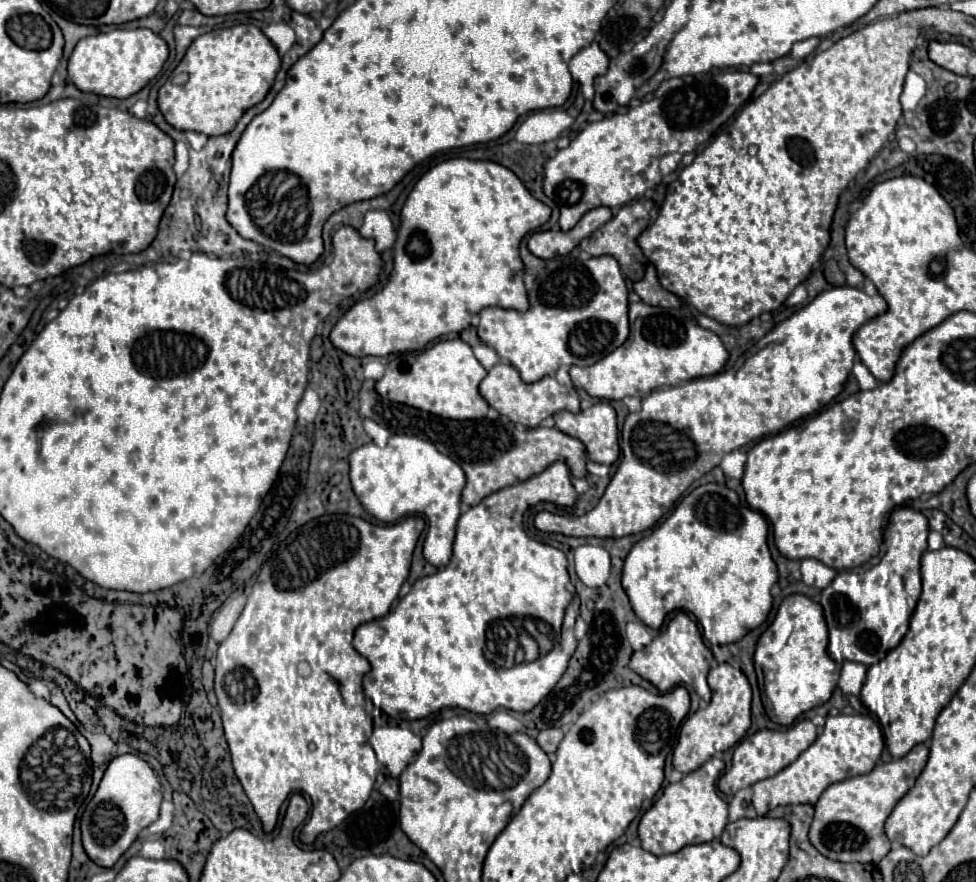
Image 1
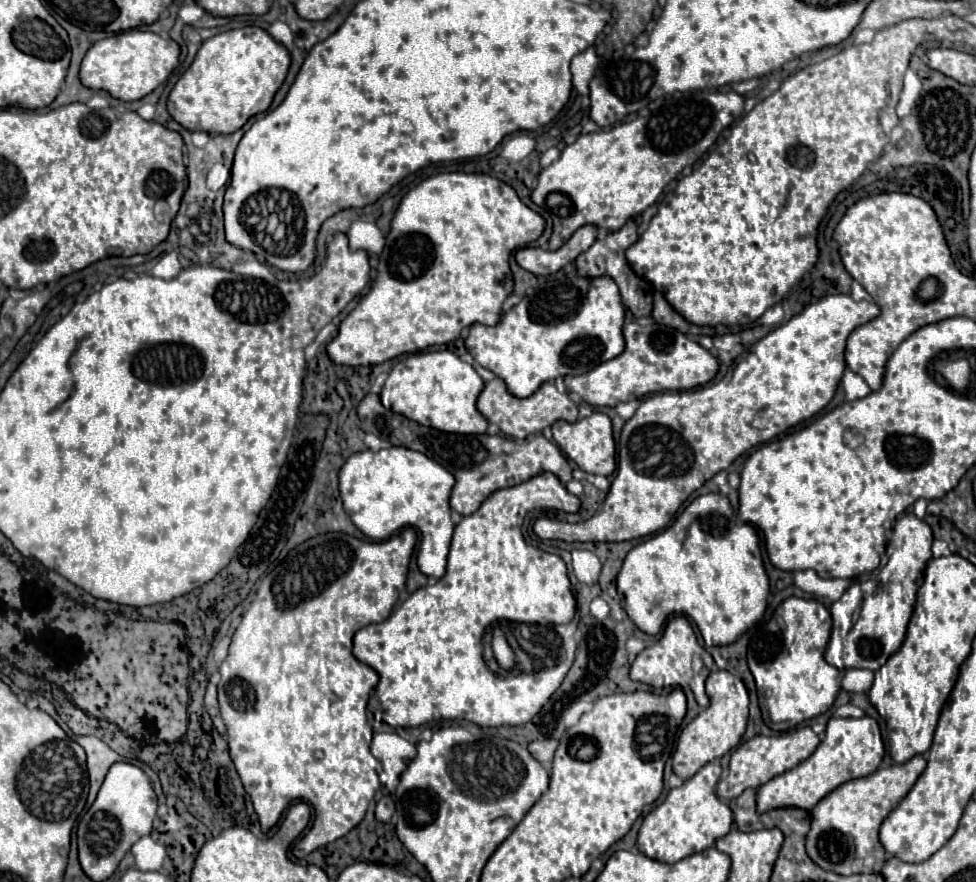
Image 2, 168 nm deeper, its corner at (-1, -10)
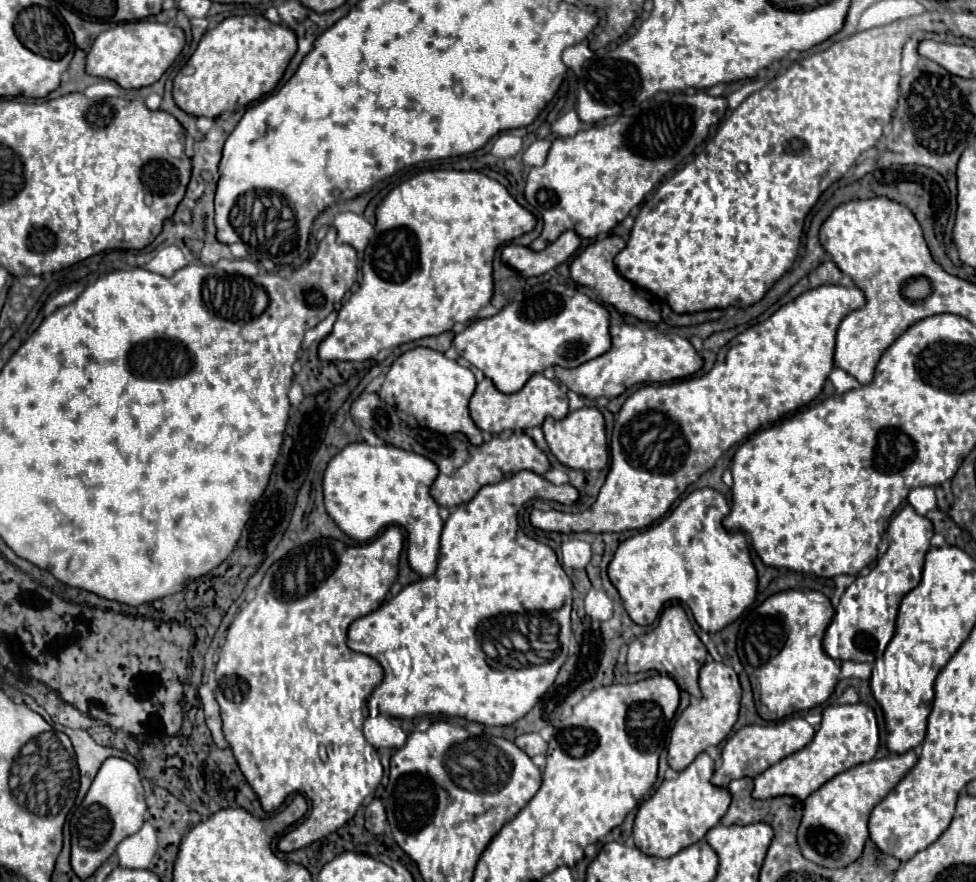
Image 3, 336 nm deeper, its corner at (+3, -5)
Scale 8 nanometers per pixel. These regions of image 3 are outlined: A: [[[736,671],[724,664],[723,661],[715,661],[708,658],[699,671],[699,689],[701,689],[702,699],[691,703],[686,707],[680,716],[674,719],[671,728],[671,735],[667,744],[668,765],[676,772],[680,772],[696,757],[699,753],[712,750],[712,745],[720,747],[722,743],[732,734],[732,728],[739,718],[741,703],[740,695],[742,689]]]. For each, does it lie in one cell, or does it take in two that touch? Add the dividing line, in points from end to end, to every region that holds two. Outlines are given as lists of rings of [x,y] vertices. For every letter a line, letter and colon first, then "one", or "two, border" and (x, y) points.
A: one

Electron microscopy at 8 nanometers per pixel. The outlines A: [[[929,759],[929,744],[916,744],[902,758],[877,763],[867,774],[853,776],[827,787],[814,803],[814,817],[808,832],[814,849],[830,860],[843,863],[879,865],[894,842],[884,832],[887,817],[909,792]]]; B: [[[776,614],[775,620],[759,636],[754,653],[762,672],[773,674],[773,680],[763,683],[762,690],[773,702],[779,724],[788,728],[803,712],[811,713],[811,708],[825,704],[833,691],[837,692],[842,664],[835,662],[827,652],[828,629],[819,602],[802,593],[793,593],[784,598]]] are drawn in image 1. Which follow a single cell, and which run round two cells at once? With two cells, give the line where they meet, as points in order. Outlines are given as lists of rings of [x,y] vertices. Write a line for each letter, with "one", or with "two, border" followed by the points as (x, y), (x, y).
A: one
B: one

